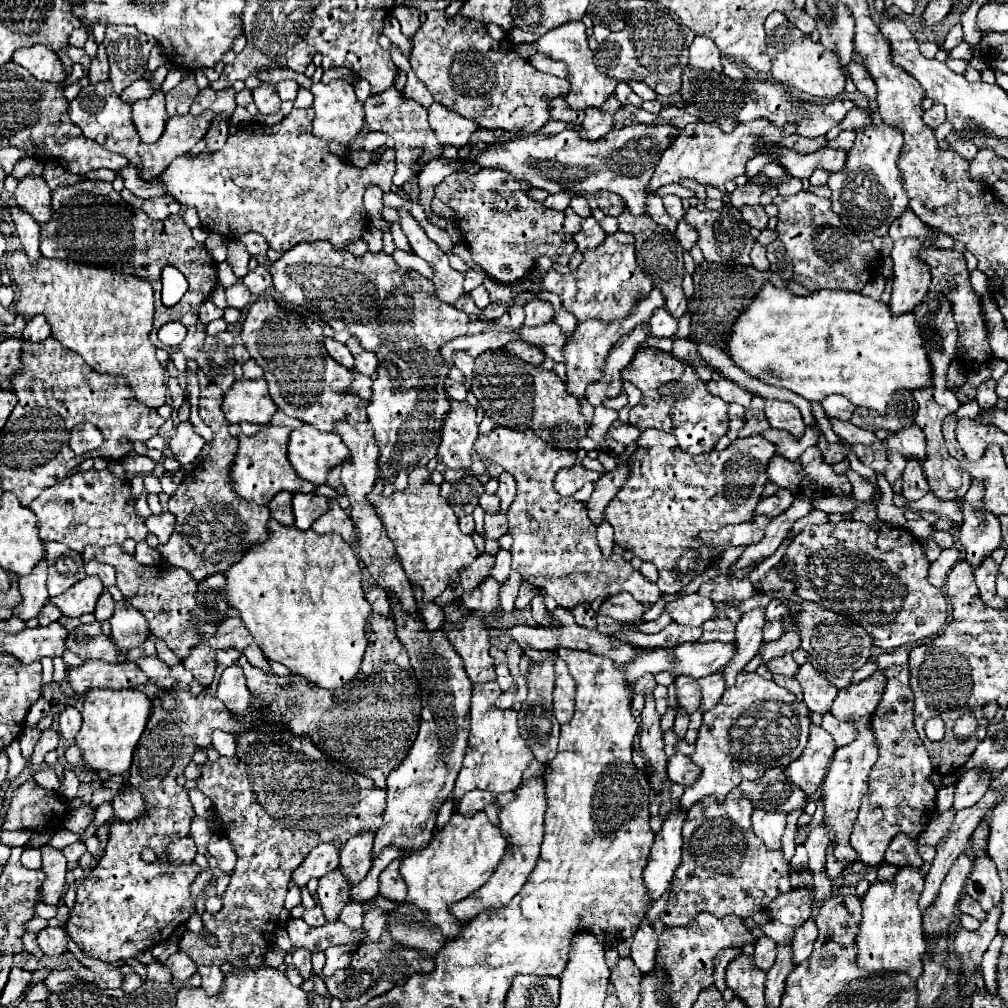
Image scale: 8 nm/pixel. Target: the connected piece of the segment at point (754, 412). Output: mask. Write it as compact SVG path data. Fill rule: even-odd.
M753 394L751 406L745 410L745 426L739 430L739 436L751 436L751 434L761 434L769 430L771 424L763 414L763 398L759 394Z

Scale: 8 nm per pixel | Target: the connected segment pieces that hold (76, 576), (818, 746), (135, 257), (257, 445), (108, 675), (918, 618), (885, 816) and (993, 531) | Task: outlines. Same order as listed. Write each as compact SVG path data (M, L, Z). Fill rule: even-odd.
M49 542L45 544L47 552L47 564L49 564L49 578L47 588L49 596L59 596L79 580L83 580L85 574L85 562L81 554L73 552L65 544Z
M811 724L809 726L809 742L803 750L803 754L789 762L783 768L785 778L789 778L793 784L797 784L809 798L819 790L821 780L825 776L825 768L835 752L835 740L829 732L825 732L821 726Z
M87 180L87 182L81 182L81 184L73 184L73 186L59 186L59 188L53 190L53 202L51 202L51 206L53 206L53 216L51 216L51 220L45 222L45 224L41 224L41 254L43 254L45 258L53 258L53 260L71 260L71 262L89 264L89 268L103 268L103 262L107 262L107 260L113 258L111 266L117 264L115 268L121 272L121 274L117 274L117 276L129 276L129 274L133 274L133 276L137 276L137 278L147 280L147 282L153 286L153 290L155 290L155 320L153 320L153 330L151 330L151 334L149 334L151 344L153 344L155 348L167 350L167 352L183 352L187 358L197 360L201 372L205 372L205 376L207 376L209 382L211 382L211 372L209 372L211 366L207 364L207 358L205 358L205 354L203 354L203 340L205 340L205 334L207 334L207 332L205 332L207 326L199 320L199 308L201 308L201 304L203 304L205 300L209 300L213 288L217 286L217 264L215 264L215 260L207 254L205 246L203 246L203 244L197 244L197 242L193 240L193 234L191 234L189 226L183 222L183 218L181 218L179 214L175 214L175 216L169 216L169 218L165 218L165 220L151 220L151 218L149 218L145 212L141 212L139 208L129 206L129 204L119 196L119 192L115 192L113 186L111 186L109 182L103 182L103 180ZM95 238L97 238L97 242L101 242L101 244L107 244L107 240L113 244L113 246L111 246L111 248L113 248L113 256L111 256L111 258L95 258L95 262L91 262L93 256L97 254L97 252L93 250ZM165 266L175 266L175 268L179 268L179 270L183 272L183 276L187 278L187 282L189 282L187 294L185 294L175 306L171 306L171 308L167 308L167 306L161 302L161 270L163 270ZM167 322L181 322L181 324L187 328L187 338L185 338L179 346L165 346L165 344L159 342L157 330L159 330L159 326L167 324Z
M271 426L271 430L261 430L253 436L239 434L237 436L239 447L237 456L231 464L229 478L235 488L235 492L255 504L269 504L271 498L283 490L287 492L315 492L315 486L303 478L297 476L297 472L291 468L287 456L285 456L285 444L289 440L291 428L287 426Z
M87 660L81 666L69 668L67 680L77 696L85 696L93 688L121 690L149 682L149 678L135 666L135 662L105 664L99 660Z
M855 520L809 526L791 540L791 546L783 556L783 564L789 564L789 576L797 576L797 594L803 600L813 600L823 608L839 612L851 622L861 624L869 636L873 636L873 644L883 650L893 650L937 634L947 622L947 600L943 592L927 580L931 562L927 560L921 542L907 528L863 524Z
M891 666L885 670L887 688L871 718L879 744L879 758L869 772L869 790L861 800L859 814L849 838L851 846L859 854L859 860L867 866L879 866L883 862L883 854L893 836L901 832L913 838L919 836L935 814L937 790L929 780L931 770L927 750L913 726L913 694L907 684L907 670L907 666Z
M973 480L965 498L963 526L959 528L959 550L971 570L977 570L985 556L1001 546L1001 524L991 512L983 512L985 520L975 516L975 510L981 510L981 484Z

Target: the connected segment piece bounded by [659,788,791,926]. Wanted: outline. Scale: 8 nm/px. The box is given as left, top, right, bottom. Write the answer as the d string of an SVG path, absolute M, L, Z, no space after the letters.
M739 788L729 792L721 804L717 802L715 796L709 796L703 798L687 812L687 818L683 824L683 860L675 870L671 896L665 904L665 910L659 916L665 926L685 926L699 912L711 912L717 918L725 918L727 914L749 918L761 910L767 910L769 902L779 892L787 892L791 888L789 864L785 862L783 852L767 850L765 844L761 844L761 840L753 836L751 812L753 812L753 806Z

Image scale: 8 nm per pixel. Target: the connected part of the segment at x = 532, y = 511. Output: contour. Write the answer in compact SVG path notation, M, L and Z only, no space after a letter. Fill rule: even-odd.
M497 426L489 434L481 434L475 440L475 450L481 462L499 464L505 472L509 472L517 482L517 496L509 506L509 534L513 536L511 556L513 556L513 570L523 576L525 582L543 590L543 594L551 596L559 606L573 608L579 602L593 602L593 600L607 600L619 592L633 594L639 602L655 604L661 598L661 592L655 582L645 578L639 570L631 566L623 556L611 554L609 558L603 556L601 548L597 546L595 538L595 524L587 516L587 508L583 502L573 500L571 496L559 496L553 488L555 474L563 468L573 468L577 462L577 454L573 450L559 450L545 444L533 430L515 430L507 426Z

